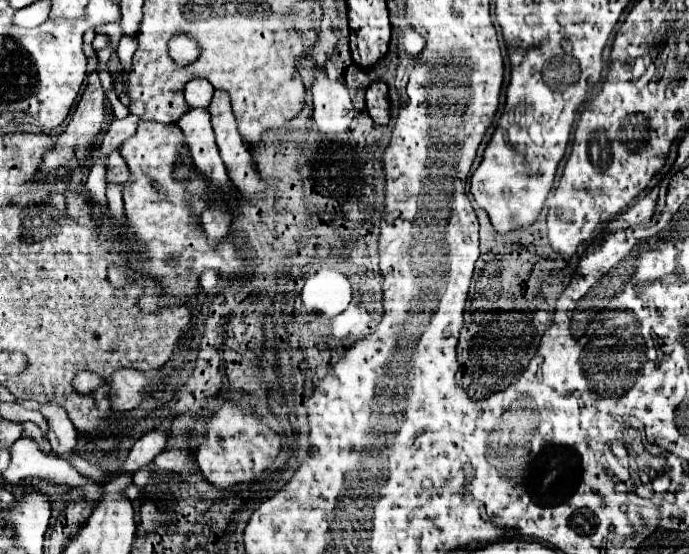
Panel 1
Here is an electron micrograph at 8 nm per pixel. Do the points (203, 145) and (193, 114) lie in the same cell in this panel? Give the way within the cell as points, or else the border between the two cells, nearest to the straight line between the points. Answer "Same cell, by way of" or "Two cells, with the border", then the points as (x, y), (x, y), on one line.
Same cell, by way of (198, 130)

